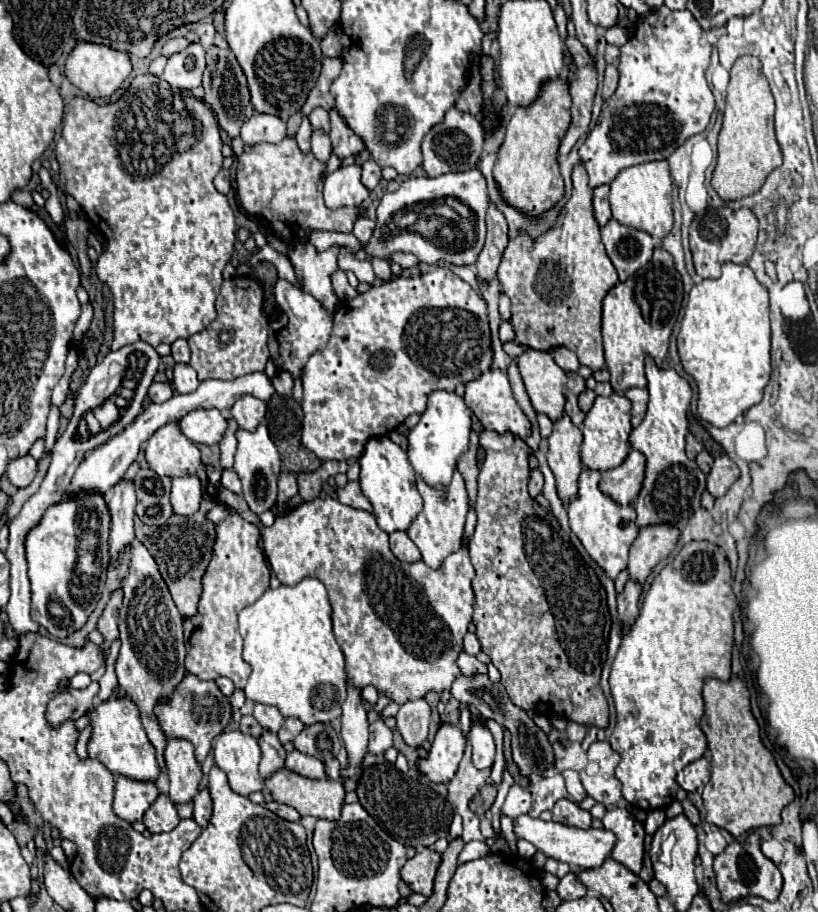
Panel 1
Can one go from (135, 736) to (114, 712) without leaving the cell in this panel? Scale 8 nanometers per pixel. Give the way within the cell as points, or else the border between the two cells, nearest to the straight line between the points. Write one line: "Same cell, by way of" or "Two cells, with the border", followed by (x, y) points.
Same cell, by way of (135, 726)

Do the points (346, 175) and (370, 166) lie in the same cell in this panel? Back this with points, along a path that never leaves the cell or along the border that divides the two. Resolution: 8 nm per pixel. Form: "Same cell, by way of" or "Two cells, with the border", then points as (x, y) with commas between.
Two cells, with the border (360, 163), (362, 165), (361, 182), (367, 188), (369, 188), (369, 190), (373, 191)

